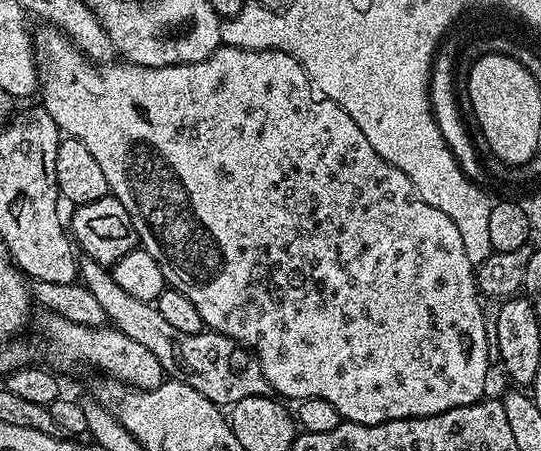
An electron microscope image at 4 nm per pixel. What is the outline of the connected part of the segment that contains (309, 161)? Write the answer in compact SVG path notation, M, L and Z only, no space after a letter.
M44 24L39 28L40 31L37 29L33 33L32 48L36 51L38 98L45 112L52 117L61 135L82 140L82 144L86 144L86 148L92 153L94 160L98 160L98 164L102 167L102 172L106 176L106 184L111 197L117 198L122 204L122 208L126 208L126 212L130 212L130 220L136 229L139 245L146 252L150 252L150 256L154 256L154 260L158 260L158 268L162 268L165 283L171 289L182 292L182 296L187 296L194 303L194 308L198 308L198 316L202 316L205 327L211 333L233 338L240 345L247 346L256 355L256 359L260 361L262 376L266 376L269 387L273 391L277 390L275 393L281 399L317 398L318 400L328 401L337 410L343 421L373 426L390 420L434 416L455 406L473 406L474 403L481 401L485 397L484 389L488 386L490 326L489 323L488 326L484 323L484 310L480 307L482 298L476 289L474 264L470 260L470 256L466 256L466 248L462 244L462 236L458 233L458 227L454 225L454 220L450 220L450 216L446 216L446 212L438 212L438 208L434 208L434 204L426 204L426 200L422 200L422 196L416 191L414 184L401 170L394 168L394 164L382 160L382 156L378 156L378 152L374 152L374 148L370 148L370 140L366 140L366 136L362 136L362 128L358 128L358 124L354 124L354 120L350 120L350 116L346 116L346 112L341 106L334 104L334 100L323 97L318 93L310 80L310 76L304 71L302 64L298 64L298 60L294 60L294 56L290 56L281 50L243 50L242 48L222 44L209 58L198 60L194 64L178 64L177 66L163 66L162 68L133 66L131 64L123 64L124 66L116 66L117 64L100 65L92 63L55 26Z

